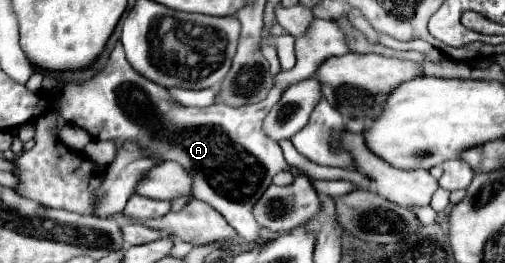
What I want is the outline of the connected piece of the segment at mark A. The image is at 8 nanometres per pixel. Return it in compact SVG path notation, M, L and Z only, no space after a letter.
M314 19L310 23L310 27L306 29L304 35L296 37L294 43L294 51L296 51L296 67L292 71L282 71L276 75L276 85L270 91L270 95L262 101L262 103L254 103L250 107L226 107L222 103L214 103L206 109L196 109L196 107L184 107L178 101L172 99L170 91L150 83L148 79L144 79L142 75L138 75L130 63L124 57L122 45L118 43L110 55L110 61L106 65L106 69L94 77L92 81L86 81L82 85L66 85L64 93L62 93L62 103L60 103L60 115L68 121L68 123L76 123L76 127L92 133L94 139L98 141L114 141L116 147L120 149L126 141L134 141L140 149L150 151L150 157L154 161L176 161L180 163L192 177L192 193L196 199L210 203L216 211L220 211L222 217L226 217L226 221L236 229L236 233L250 243L258 243L260 239L260 227L252 217L252 207L254 203L262 197L262 193L268 189L270 179L280 173L280 171L288 171L294 177L302 175L302 171L298 167L292 167L284 161L282 157L282 149L278 143L274 143L272 139L268 139L262 131L262 121L264 115L278 103L282 91L286 85L298 83L306 77L314 77L318 65L332 57L332 55L346 55L350 53L350 45L348 45L348 35L342 31L342 27L334 21L326 21L326 19Z

